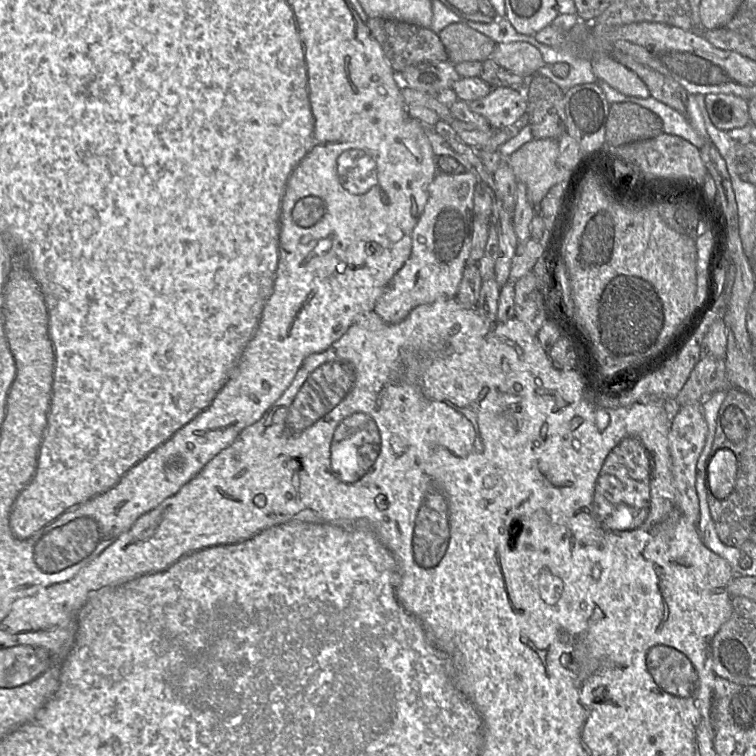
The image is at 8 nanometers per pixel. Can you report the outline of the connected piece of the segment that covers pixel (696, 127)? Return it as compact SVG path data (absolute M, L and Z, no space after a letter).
M598 81L598 85L603 90L609 104L631 102L647 108L658 115L662 120L663 132L665 134L679 136L698 149L710 141L695 95L689 94L687 112L686 115L682 115L652 96L648 98L626 96L604 81Z

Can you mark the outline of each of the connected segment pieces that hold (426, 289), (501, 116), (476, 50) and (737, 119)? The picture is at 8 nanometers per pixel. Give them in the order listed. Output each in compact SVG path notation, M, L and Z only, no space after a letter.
M438 172L429 184L426 206L412 231L411 253L374 307L374 312L386 323L396 324L401 322L419 305L456 297L471 251L474 218L473 196L477 184L476 176L469 172L457 175Z
M502 86L493 87L486 97L470 102L468 106L484 117L494 130L515 124L527 112L524 91Z
M464 22L448 25L438 36L446 49L449 61L454 65L469 61L483 62L490 58L497 45L491 38Z
M711 93L704 97L704 103L713 125L722 131L744 128L750 122L748 101L733 94Z

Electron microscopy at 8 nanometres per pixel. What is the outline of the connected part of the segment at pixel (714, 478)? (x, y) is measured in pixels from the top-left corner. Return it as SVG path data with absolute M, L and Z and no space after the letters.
M728 448L719 449L708 465L708 489L719 500L733 491L737 474L737 458Z

